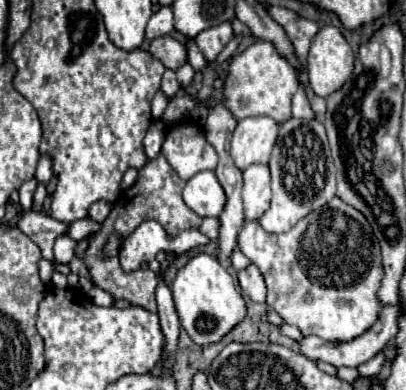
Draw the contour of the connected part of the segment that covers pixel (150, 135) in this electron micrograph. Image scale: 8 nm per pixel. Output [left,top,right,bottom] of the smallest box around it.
[144,121,166,159]

